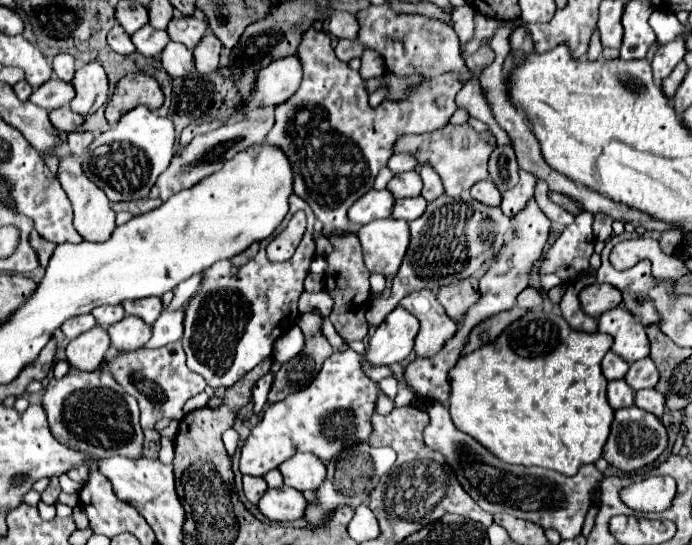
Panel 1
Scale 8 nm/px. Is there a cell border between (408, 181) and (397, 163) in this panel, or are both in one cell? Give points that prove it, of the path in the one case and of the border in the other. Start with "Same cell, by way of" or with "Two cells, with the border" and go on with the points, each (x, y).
Two cells, with the border (394, 175), (402, 174), (403, 172), (408, 172), (409, 170), (416, 169)

